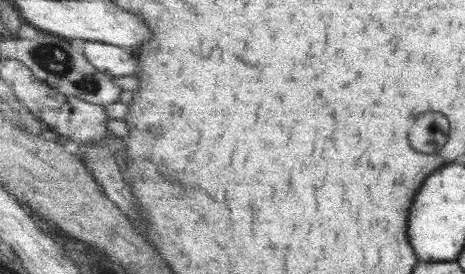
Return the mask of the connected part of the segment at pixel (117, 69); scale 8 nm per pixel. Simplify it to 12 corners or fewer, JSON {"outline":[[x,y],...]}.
{"outline":[[82,42],[83,54],[101,73],[136,76],[132,50]]}

